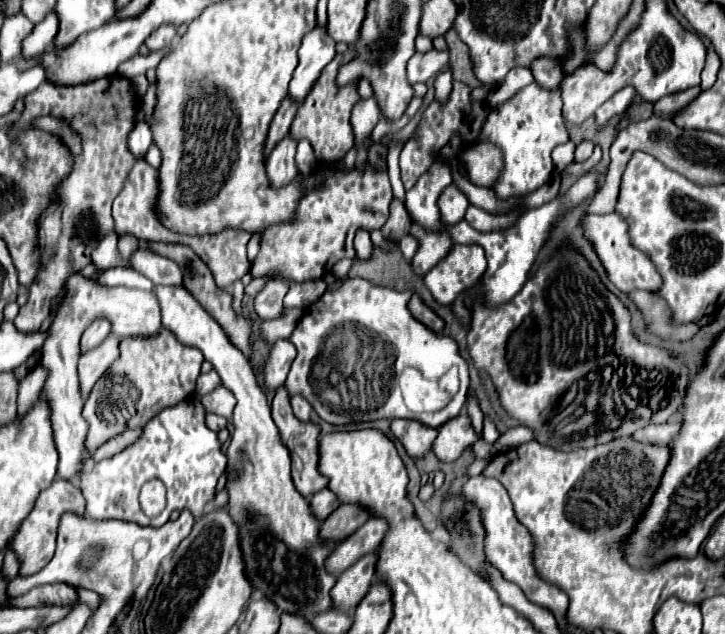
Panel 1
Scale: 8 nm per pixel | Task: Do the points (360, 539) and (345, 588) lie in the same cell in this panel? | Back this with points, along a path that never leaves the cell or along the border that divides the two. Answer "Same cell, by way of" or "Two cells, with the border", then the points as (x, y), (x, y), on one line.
Two cells, with the border (337, 576), (340, 576), (350, 565), (359, 561), (360, 557), (363, 557), (366, 553), (371, 553), (379, 548)

